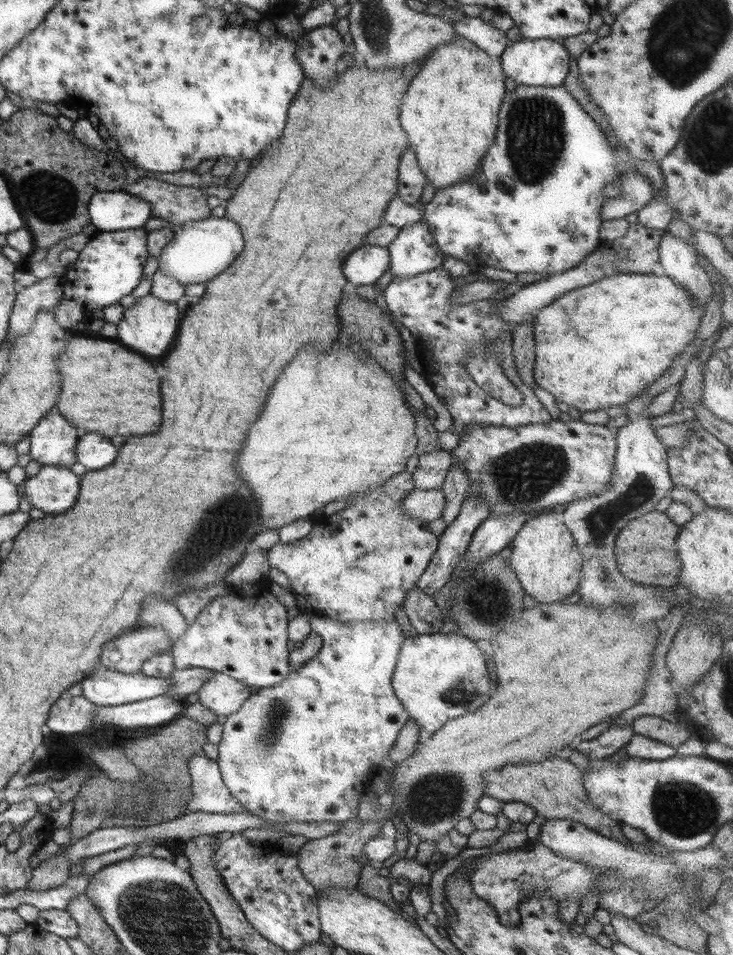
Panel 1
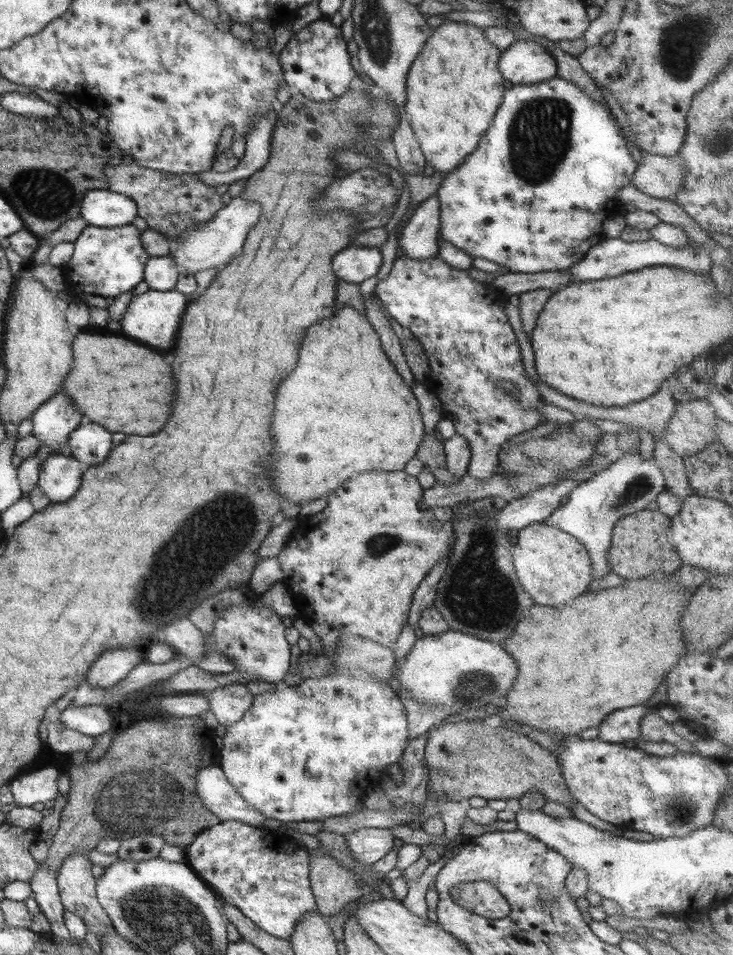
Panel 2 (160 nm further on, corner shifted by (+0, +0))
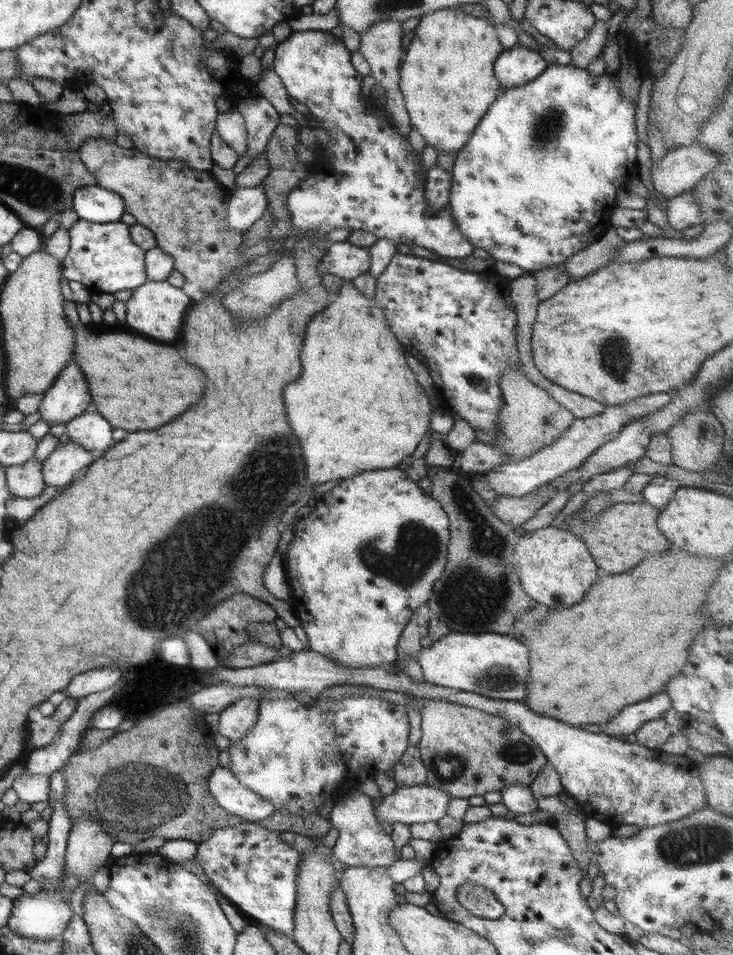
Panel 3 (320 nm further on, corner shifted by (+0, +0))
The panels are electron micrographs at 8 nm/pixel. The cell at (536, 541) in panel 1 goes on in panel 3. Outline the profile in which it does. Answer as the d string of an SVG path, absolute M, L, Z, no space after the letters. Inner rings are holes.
M546 527L532 532L520 532L520 540L515 546L518 579L526 594L537 603L550 608L568 608L574 606L585 597L588 588L598 580L598 565L588 550L586 543L570 530Z

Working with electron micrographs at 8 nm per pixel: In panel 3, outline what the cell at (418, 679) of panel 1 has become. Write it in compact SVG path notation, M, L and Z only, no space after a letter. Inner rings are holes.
M451 631L440 640L433 641L432 645L419 652L417 662L423 670L426 682L450 687L451 689L465 690L481 694L488 698L522 701L526 698L526 684L528 684L528 647L513 635L487 633L462 633Z

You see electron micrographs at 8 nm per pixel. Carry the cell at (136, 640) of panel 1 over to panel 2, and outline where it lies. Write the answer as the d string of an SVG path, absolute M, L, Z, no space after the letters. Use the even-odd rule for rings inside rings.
M127 647L105 652L88 669L85 680L92 686L109 688L142 663L144 647Z

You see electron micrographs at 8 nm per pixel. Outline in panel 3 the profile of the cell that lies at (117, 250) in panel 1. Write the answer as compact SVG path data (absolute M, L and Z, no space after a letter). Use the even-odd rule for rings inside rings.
M79 218L67 232L70 246L63 258L63 278L81 282L94 294L134 290L148 281L145 250L130 238L130 228L126 223L121 220L97 223Z

